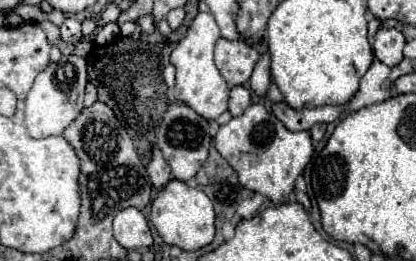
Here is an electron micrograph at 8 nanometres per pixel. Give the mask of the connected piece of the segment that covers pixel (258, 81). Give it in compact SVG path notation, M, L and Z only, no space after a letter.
M256 44L254 48L258 48L262 52L262 60L256 64L254 72L252 72L252 78L250 78L250 86L256 94L266 94L268 90L268 84L270 84L270 54L264 46Z

